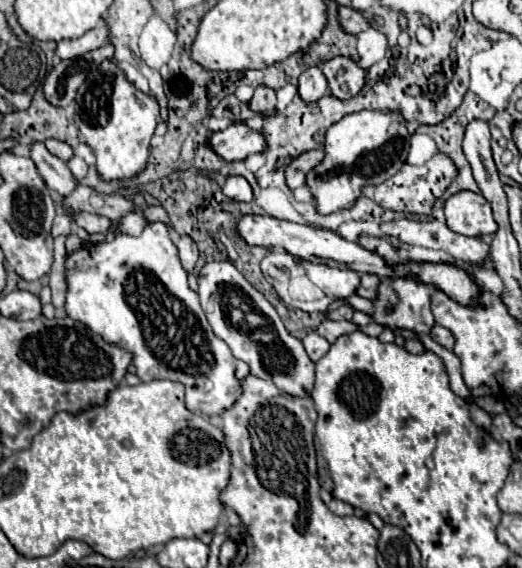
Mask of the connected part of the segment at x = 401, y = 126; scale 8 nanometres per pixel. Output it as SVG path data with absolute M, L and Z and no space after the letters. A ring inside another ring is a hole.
M361 110L333 124L325 138L325 160L307 174L307 186L313 190L317 210L331 214L349 208L361 194L361 188L367 184L377 186L401 170L409 146L411 134L401 112Z

